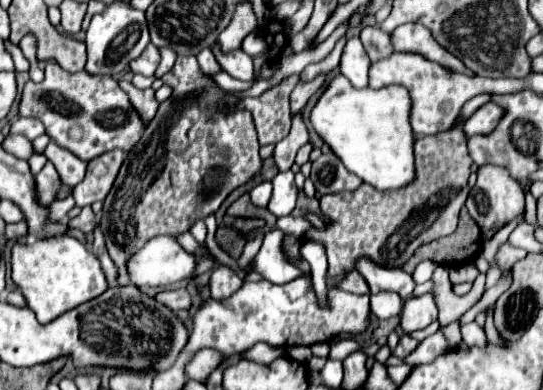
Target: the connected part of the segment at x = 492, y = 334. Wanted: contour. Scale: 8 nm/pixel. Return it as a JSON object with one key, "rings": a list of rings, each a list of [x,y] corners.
{"rings":[[[489,306],[486,309],[487,319],[484,326],[486,336],[487,336],[487,339],[494,345],[503,345],[503,342],[499,337],[500,336],[499,332],[496,330],[493,324],[493,309],[494,309],[493,306]]]}

